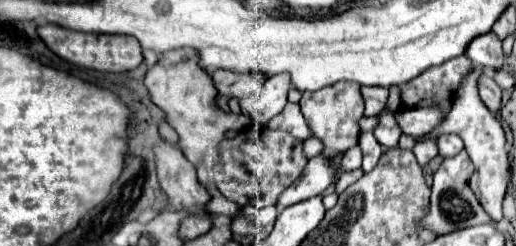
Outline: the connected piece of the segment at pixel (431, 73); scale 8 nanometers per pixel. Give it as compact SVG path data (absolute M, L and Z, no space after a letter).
M467 56L451 58L449 62L429 68L427 72L419 74L415 80L409 80L407 84L401 84L401 104L407 108L413 108L417 104L429 104L439 102L445 112L451 108L451 100L455 96L455 90L459 88L459 80L471 72L473 64L467 60Z

